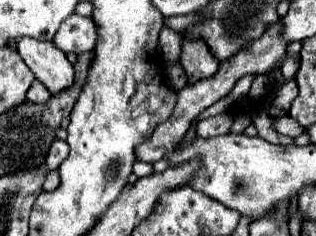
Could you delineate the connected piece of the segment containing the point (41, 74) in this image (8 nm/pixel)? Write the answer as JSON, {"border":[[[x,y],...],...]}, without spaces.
{"border":[[[23,38],[17,42],[17,52],[23,62],[35,74],[35,78],[51,92],[59,94],[69,90],[75,82],[75,70],[65,52],[53,42],[41,42],[35,38]]]}

